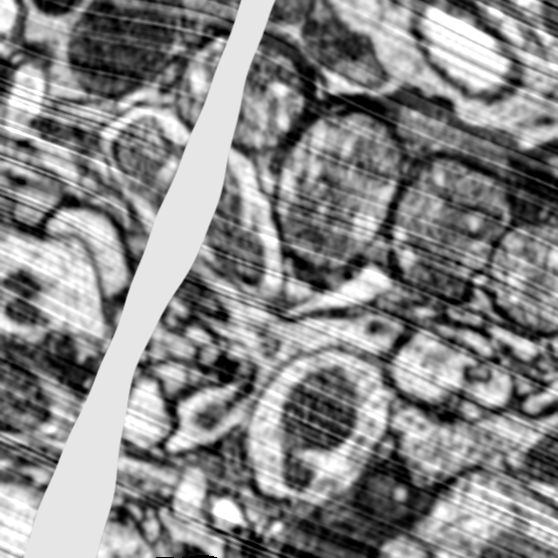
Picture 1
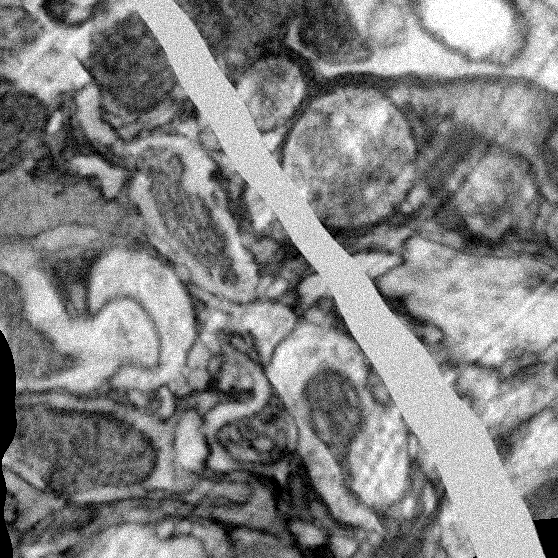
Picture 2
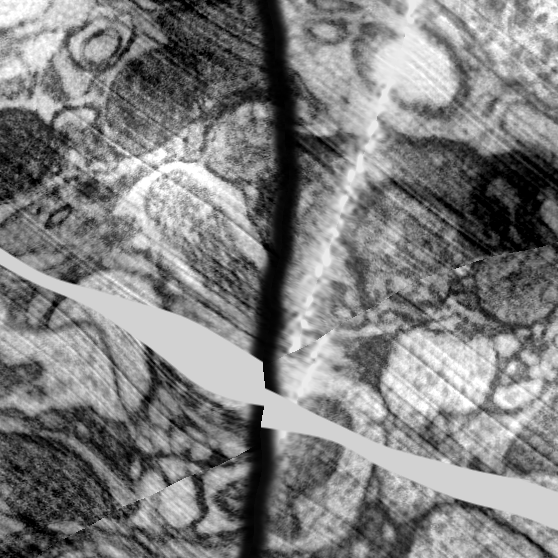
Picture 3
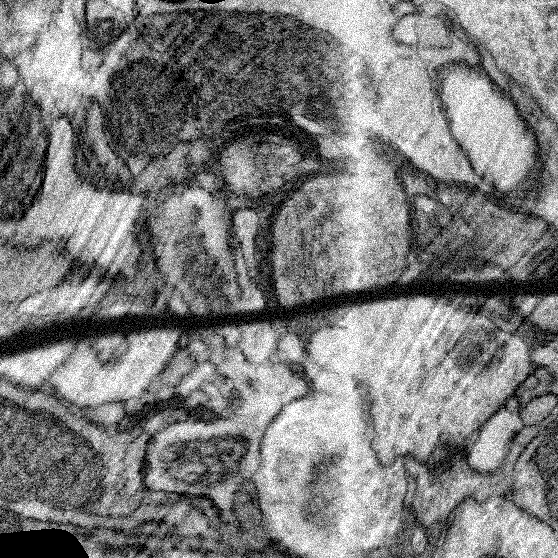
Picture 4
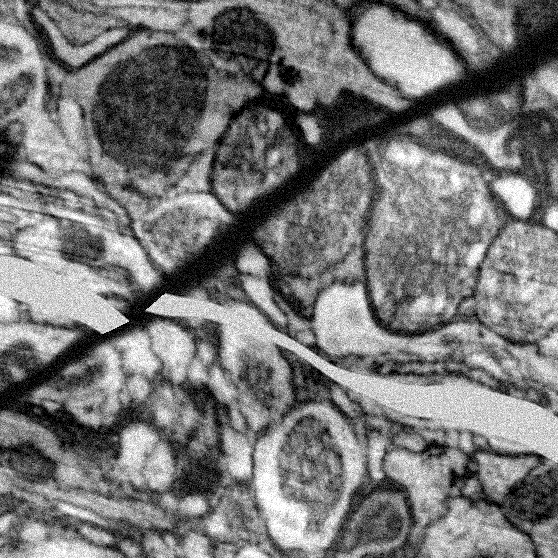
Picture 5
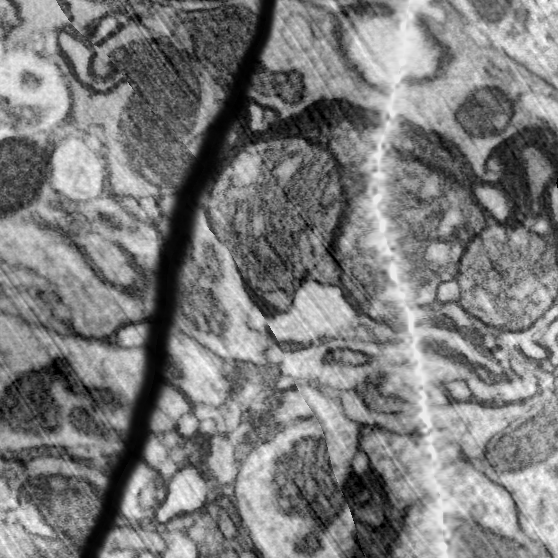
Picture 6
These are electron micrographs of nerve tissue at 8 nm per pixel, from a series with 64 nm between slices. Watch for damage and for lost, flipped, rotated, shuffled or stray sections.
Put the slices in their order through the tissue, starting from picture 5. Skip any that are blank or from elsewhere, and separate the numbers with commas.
5, 6, 1, 3, 2, 4

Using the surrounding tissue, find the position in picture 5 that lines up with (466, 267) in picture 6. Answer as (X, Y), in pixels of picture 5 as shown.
(484, 272)

